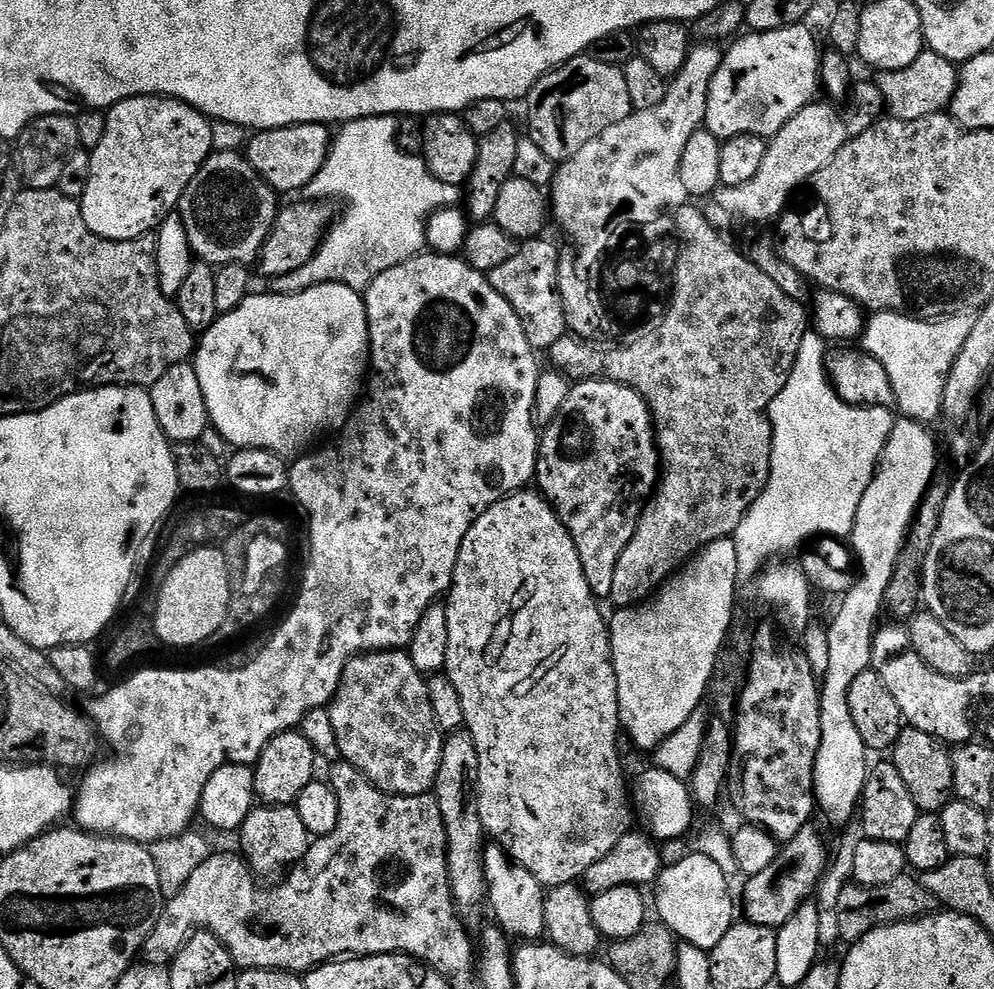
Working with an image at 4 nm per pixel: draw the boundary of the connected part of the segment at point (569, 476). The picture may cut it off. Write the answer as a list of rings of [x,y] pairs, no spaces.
[[[597,378],[573,383],[568,389],[566,402],[562,402],[562,410],[539,437],[535,483],[540,483],[539,491],[559,514],[570,538],[574,538],[586,582],[590,582],[592,595],[597,598],[611,597],[614,566],[618,566],[622,550],[626,550],[630,538],[634,538],[644,505],[658,483],[659,466],[656,430],[652,427],[650,410],[637,392],[618,382]]]

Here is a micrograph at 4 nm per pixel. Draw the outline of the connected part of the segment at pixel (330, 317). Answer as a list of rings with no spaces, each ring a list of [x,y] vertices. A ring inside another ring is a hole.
[[[315,284],[313,288],[307,288],[301,292],[267,295],[250,294],[234,310],[218,315],[213,324],[199,337],[194,353],[194,367],[198,374],[198,382],[202,382],[202,394],[206,398],[208,418],[213,429],[217,428],[230,443],[236,444],[232,446],[237,449],[261,448],[267,452],[275,452],[277,456],[292,458],[301,450],[315,445],[317,443],[317,441],[315,442],[316,436],[322,435],[323,432],[333,431],[332,433],[335,433],[337,430],[343,429],[344,425],[348,423],[348,417],[357,407],[362,396],[362,389],[366,384],[366,373],[370,368],[368,315],[363,295],[357,289],[345,284]]]

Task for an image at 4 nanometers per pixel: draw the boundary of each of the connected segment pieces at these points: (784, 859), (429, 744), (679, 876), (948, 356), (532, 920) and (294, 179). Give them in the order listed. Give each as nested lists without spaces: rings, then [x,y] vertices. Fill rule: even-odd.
[[[810,823],[781,847],[776,860],[762,874],[747,877],[744,883],[743,919],[754,926],[779,930],[789,918],[817,891],[817,884],[824,877],[830,863],[830,848],[824,845],[824,836]]]
[[[393,650],[391,652],[366,652],[362,656],[355,656],[342,670],[342,678],[331,704],[328,705],[331,725],[337,738],[337,748],[340,751],[343,763],[353,764],[361,774],[366,777],[375,788],[382,792],[391,792],[394,796],[422,796],[431,793],[436,787],[438,778],[438,766],[442,762],[442,750],[444,749],[445,737],[439,726],[436,725],[433,707],[430,704],[430,694],[427,693],[428,681],[425,673],[419,672],[414,662],[408,657],[407,651]]]
[[[695,852],[689,854],[670,866],[665,865],[656,879],[657,919],[680,936],[681,941],[711,952],[736,922],[730,880],[715,861]]]
[[[873,312],[867,317],[862,333],[862,348],[882,364],[893,387],[895,407],[900,407],[901,417],[929,422],[942,412],[944,386],[950,374],[950,366],[954,366],[954,358],[958,358],[958,350],[966,346],[966,338],[970,338],[973,317],[968,314],[957,314],[943,318],[917,318],[903,312]]]
[[[492,842],[484,849],[484,873],[488,883],[487,907],[492,907],[496,915],[495,923],[499,925],[505,936],[516,942],[536,942],[545,935],[546,908],[544,885],[516,861],[511,860],[508,853],[499,844]]]
[[[291,124],[285,128],[265,128],[257,131],[248,144],[246,155],[253,173],[265,180],[278,194],[301,192],[322,170],[332,148],[334,132],[326,124]]]

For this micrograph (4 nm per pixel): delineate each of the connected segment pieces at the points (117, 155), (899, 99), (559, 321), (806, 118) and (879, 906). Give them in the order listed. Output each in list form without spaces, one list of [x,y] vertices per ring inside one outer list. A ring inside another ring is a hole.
[[[131,96],[129,100],[113,104],[106,112],[106,134],[102,134],[102,142],[98,142],[98,146],[91,149],[90,182],[86,182],[86,194],[79,199],[82,218],[86,222],[88,229],[95,236],[101,236],[107,240],[133,240],[139,236],[149,235],[159,225],[160,221],[179,205],[186,186],[190,186],[194,174],[198,174],[200,167],[212,155],[214,151],[212,127],[214,127],[213,121],[205,116],[203,112],[192,108],[188,104],[183,104],[181,100],[169,100],[166,96]]]
[[[927,50],[918,54],[910,66],[902,70],[876,72],[874,82],[882,90],[884,107],[887,115],[893,120],[913,120],[926,118],[935,112],[944,112],[951,105],[958,86],[958,68],[946,58]]]
[[[545,238],[525,239],[517,247],[502,266],[494,266],[494,270],[487,273],[490,286],[514,306],[514,314],[522,322],[522,330],[526,330],[526,338],[530,346],[537,350],[546,350],[558,342],[568,332],[566,314],[562,310],[562,298],[558,290],[558,266],[560,265],[559,247],[555,248]]]
[[[813,102],[802,110],[798,110],[798,114],[794,114],[794,118],[790,118],[790,122],[786,122],[786,126],[782,126],[782,130],[778,130],[778,134],[768,140],[766,158],[762,158],[762,166],[758,170],[758,174],[754,174],[754,178],[750,178],[750,182],[733,188],[721,187],[712,193],[707,201],[709,204],[708,208],[706,207],[706,215],[713,226],[721,230],[728,230],[731,224],[736,224],[739,220],[745,220],[748,224],[764,224],[767,220],[774,219],[787,206],[792,191],[802,187],[803,184],[805,187],[811,181],[812,176],[818,174],[818,170],[822,170],[822,166],[826,166],[826,162],[830,162],[834,158],[834,154],[838,154],[838,150],[842,150],[842,146],[850,138],[848,120],[836,109],[839,107],[835,103],[827,103]]]
[[[912,874],[894,878],[894,882],[886,882],[886,886],[877,888],[862,888],[855,882],[849,882],[838,897],[838,934],[841,941],[855,942],[870,930],[887,924],[901,924],[904,920],[918,920],[921,916],[935,913],[937,908],[938,902]]]

